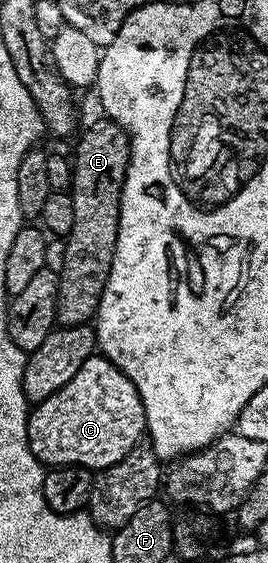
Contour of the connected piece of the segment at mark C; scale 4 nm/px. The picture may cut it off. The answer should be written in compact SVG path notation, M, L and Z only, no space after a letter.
M101 353L90 355L88 361L76 369L76 377L72 377L64 389L52 393L52 397L43 403L33 404L26 416L28 445L38 462L47 468L80 465L95 473L103 471L106 467L116 465L116 461L128 457L131 449L139 446L146 434L146 414L136 385L132 385L126 374Z

